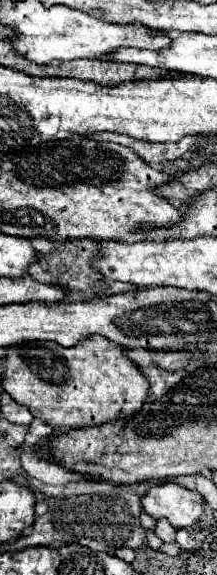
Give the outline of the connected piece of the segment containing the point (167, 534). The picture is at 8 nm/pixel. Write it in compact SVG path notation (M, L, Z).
M166 518L156 520L154 534L156 534L158 538L162 538L164 542L174 542L174 528L172 528L172 524L170 524Z

